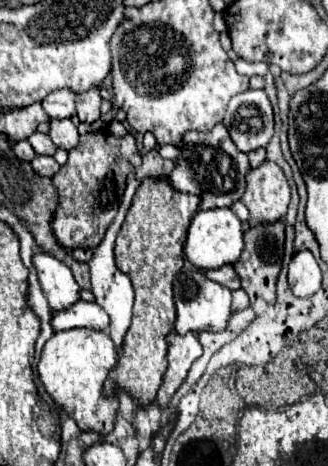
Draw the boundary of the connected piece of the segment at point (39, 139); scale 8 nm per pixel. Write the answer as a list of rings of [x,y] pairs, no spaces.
[[[34,132],[34,134],[28,138],[28,142],[30,142],[30,144],[32,144],[32,148],[36,150],[36,154],[54,156],[54,152],[56,152],[56,146],[54,146],[54,142],[50,140],[50,136],[48,136],[48,134]]]

